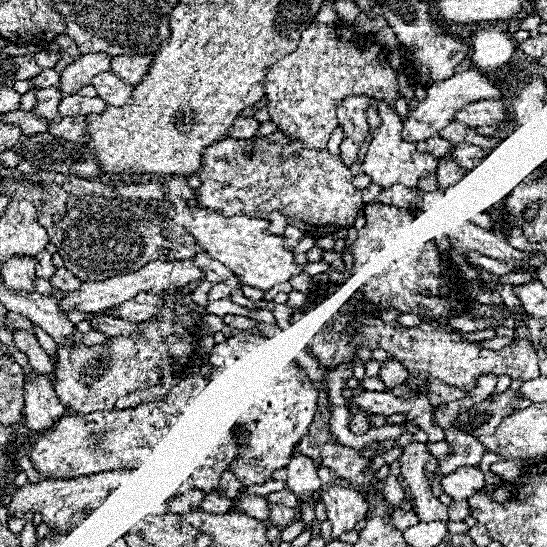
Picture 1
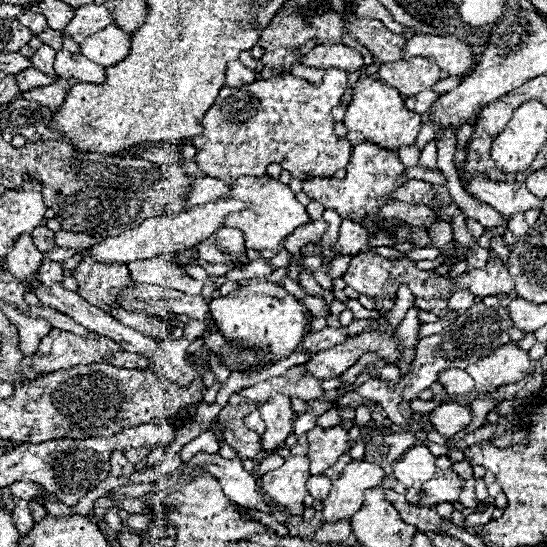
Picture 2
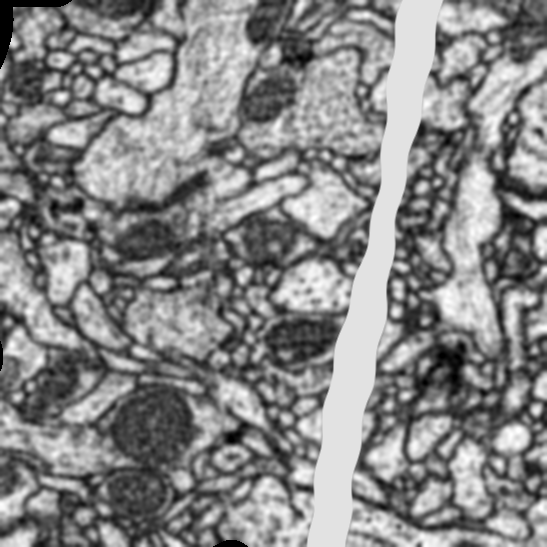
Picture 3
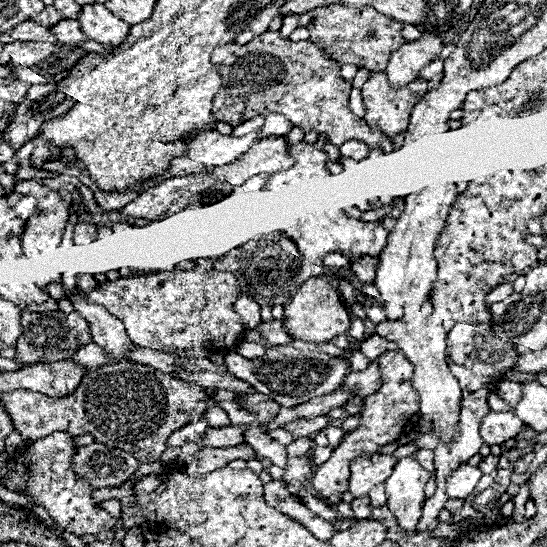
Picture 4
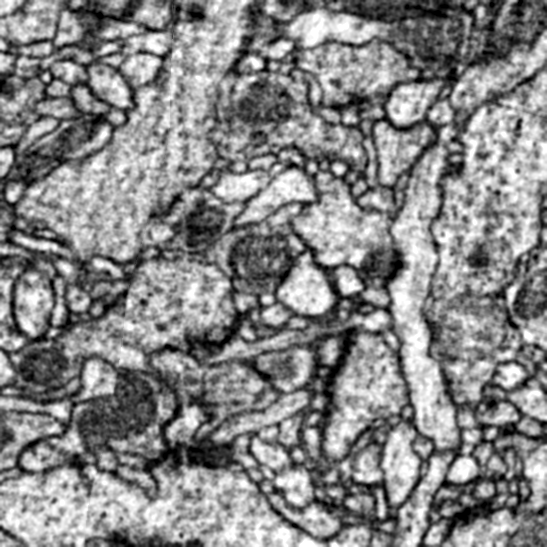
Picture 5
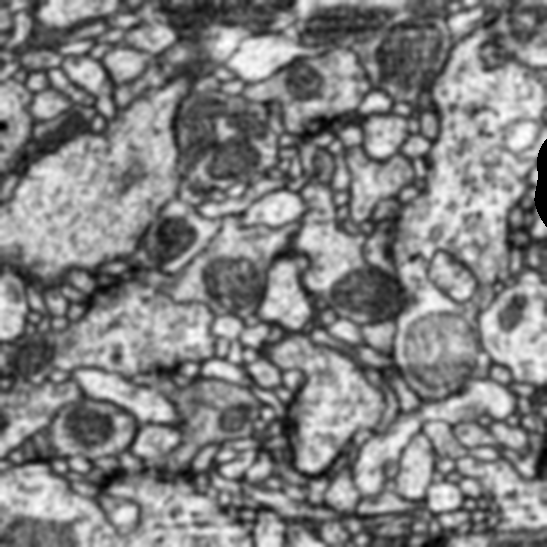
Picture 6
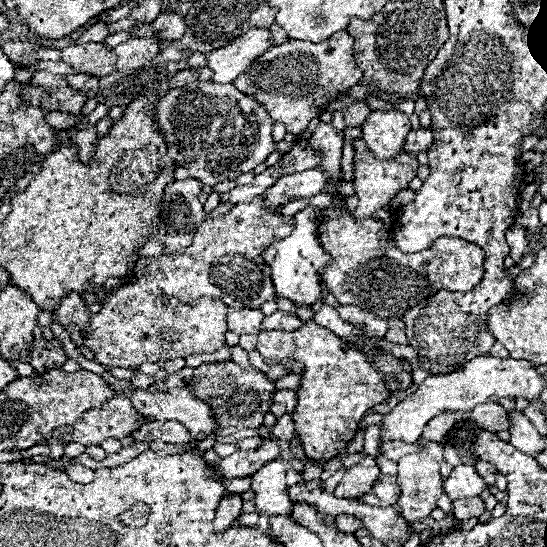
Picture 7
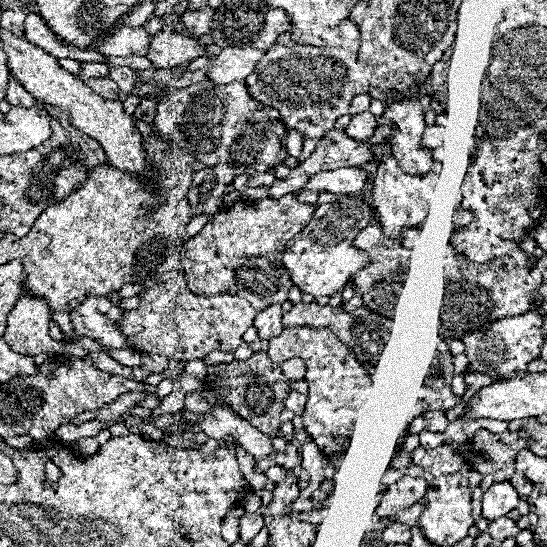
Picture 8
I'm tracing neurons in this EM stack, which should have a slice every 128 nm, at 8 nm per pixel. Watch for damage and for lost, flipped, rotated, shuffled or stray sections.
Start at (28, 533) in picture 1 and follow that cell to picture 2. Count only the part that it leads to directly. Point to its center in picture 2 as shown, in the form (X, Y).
(22, 517)

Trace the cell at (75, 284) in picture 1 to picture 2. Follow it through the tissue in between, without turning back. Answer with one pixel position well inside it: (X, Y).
(72, 241)

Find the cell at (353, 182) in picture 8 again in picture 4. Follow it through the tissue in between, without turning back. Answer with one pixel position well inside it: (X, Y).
(268, 156)

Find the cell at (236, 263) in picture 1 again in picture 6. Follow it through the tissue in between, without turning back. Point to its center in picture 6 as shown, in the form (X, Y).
(355, 290)

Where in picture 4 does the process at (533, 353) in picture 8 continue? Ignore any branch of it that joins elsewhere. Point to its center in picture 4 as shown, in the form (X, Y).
(483, 246)

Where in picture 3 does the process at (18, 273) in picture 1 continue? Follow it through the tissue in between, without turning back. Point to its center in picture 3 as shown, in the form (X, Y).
(92, 321)

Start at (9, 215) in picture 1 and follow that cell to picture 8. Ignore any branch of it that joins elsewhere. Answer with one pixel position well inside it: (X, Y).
(29, 319)

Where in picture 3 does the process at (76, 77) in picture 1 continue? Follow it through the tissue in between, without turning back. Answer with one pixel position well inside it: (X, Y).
(139, 44)

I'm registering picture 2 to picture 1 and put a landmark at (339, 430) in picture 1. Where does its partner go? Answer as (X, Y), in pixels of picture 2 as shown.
(314, 365)

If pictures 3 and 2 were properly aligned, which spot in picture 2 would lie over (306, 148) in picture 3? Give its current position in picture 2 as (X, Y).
(274, 162)

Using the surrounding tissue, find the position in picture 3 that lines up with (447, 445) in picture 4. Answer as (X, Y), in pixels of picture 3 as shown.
(505, 403)

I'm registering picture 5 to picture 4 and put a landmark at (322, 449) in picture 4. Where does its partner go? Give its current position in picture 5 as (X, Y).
(311, 441)

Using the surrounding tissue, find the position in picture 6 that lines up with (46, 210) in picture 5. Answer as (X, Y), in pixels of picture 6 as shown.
(17, 208)

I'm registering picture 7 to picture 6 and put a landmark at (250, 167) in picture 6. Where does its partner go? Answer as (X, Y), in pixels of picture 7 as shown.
(250, 159)

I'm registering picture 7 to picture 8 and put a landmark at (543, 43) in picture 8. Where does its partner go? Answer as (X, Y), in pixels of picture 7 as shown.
(502, 41)

